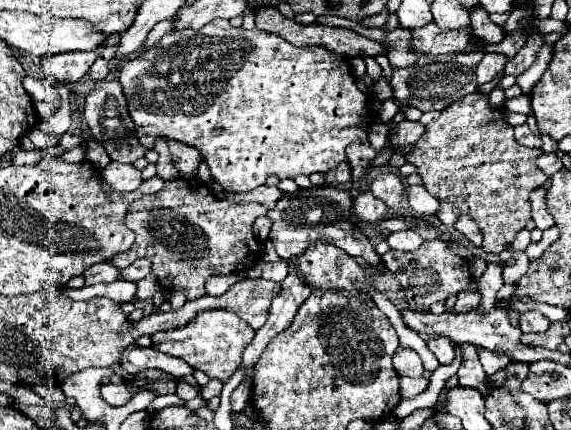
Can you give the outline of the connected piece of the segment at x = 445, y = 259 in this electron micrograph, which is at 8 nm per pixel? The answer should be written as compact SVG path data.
M439 239L423 241L417 251L389 251L383 257L385 267L397 277L405 291L405 299L411 305L417 305L417 301L445 301L449 297L455 297L459 291L463 291L471 283L469 263L467 259L459 257L451 249L445 247Z

